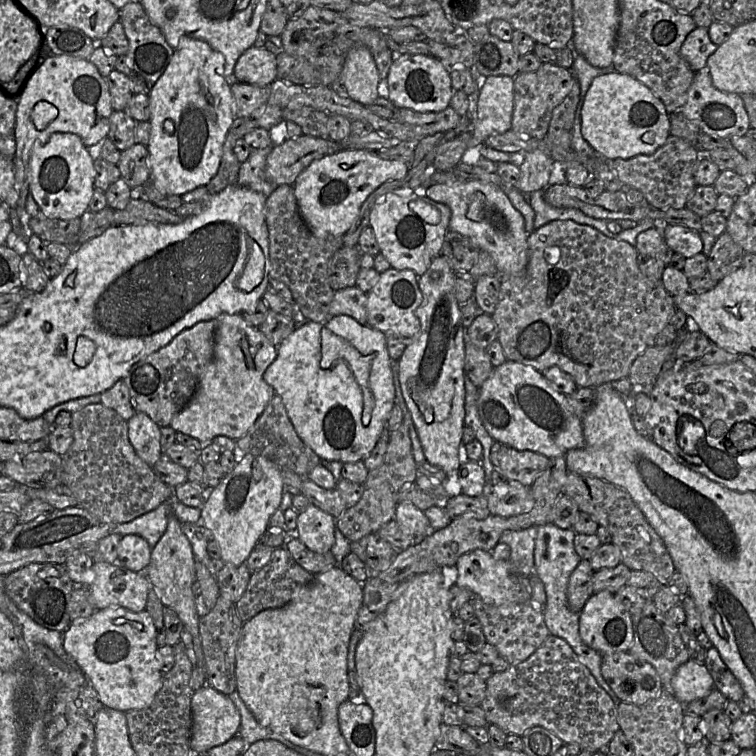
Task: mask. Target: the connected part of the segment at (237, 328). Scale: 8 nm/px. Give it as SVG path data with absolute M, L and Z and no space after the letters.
M221 314L216 320L214 355L203 373L198 387L187 404L172 418L170 426L176 431L211 443L217 436L238 440L243 437L276 395L273 387L263 379L267 367L276 359L278 346L257 328L248 324L240 314Z

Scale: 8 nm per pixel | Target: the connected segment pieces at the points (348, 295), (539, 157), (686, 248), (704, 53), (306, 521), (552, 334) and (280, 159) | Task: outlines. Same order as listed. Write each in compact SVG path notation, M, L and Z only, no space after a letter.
M357 286L334 291L329 314L345 315L355 319L359 324L367 324L367 293Z
M542 150L524 153L524 160L519 166L521 177L518 189L524 195L544 190L549 184L554 160Z
M666 224L661 226L667 246L684 258L702 253L703 241L700 234L685 226Z
M696 27L684 40L680 54L690 68L697 72L707 65L707 60L717 49L709 37L708 29Z
M309 504L302 512L298 514L295 532L288 532L288 533L295 534L295 536L310 550L317 553L324 553L329 551L334 544L334 535L335 535L334 530L335 530L335 518L329 513L319 509L318 507Z
M570 220L553 221L532 231L527 242L529 261L524 272L513 276L498 275L501 283L500 298L491 316L496 323L497 341L502 346L506 360L532 366L539 372L544 372L550 367L558 367L573 378L577 388L596 388L601 384L610 384L613 381L628 378L634 360L647 348L655 346L657 335L666 325L670 324L677 310L673 296L660 281L652 281L641 273L637 262L638 251L634 246L624 241L611 239L590 226Z
M300 135L273 147L266 158L266 178L276 186L293 185L299 174L316 159L344 150L341 141Z

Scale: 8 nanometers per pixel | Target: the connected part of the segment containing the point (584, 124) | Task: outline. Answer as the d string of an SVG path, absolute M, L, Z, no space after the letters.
M618 72L595 77L583 98L581 130L585 140L605 160L651 155L670 136L670 120L663 102L636 78Z

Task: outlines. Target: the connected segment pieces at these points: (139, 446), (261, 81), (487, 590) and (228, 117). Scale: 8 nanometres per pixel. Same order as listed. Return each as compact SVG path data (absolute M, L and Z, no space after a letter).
M137 412L127 423L128 437L137 455L152 467L163 455L161 427L143 412Z
M264 47L246 49L235 64L233 78L238 82L269 87L277 79L276 56Z
M473 550L463 554L456 563L457 579L453 585L471 590L485 603L501 606L516 601L525 601L531 597L530 578L514 574L509 560L497 560L492 553L484 550Z
M182 36L179 40L177 48L174 50L167 68L160 78L153 84L152 89L148 95L150 109L150 138L147 149L149 151L150 182L161 194L182 196L197 187L206 186L217 173L223 153L223 144L225 142L228 129L230 128L235 118L234 104L230 87L231 79L224 76L223 55L213 50L211 46L203 40L195 39L189 36Z

